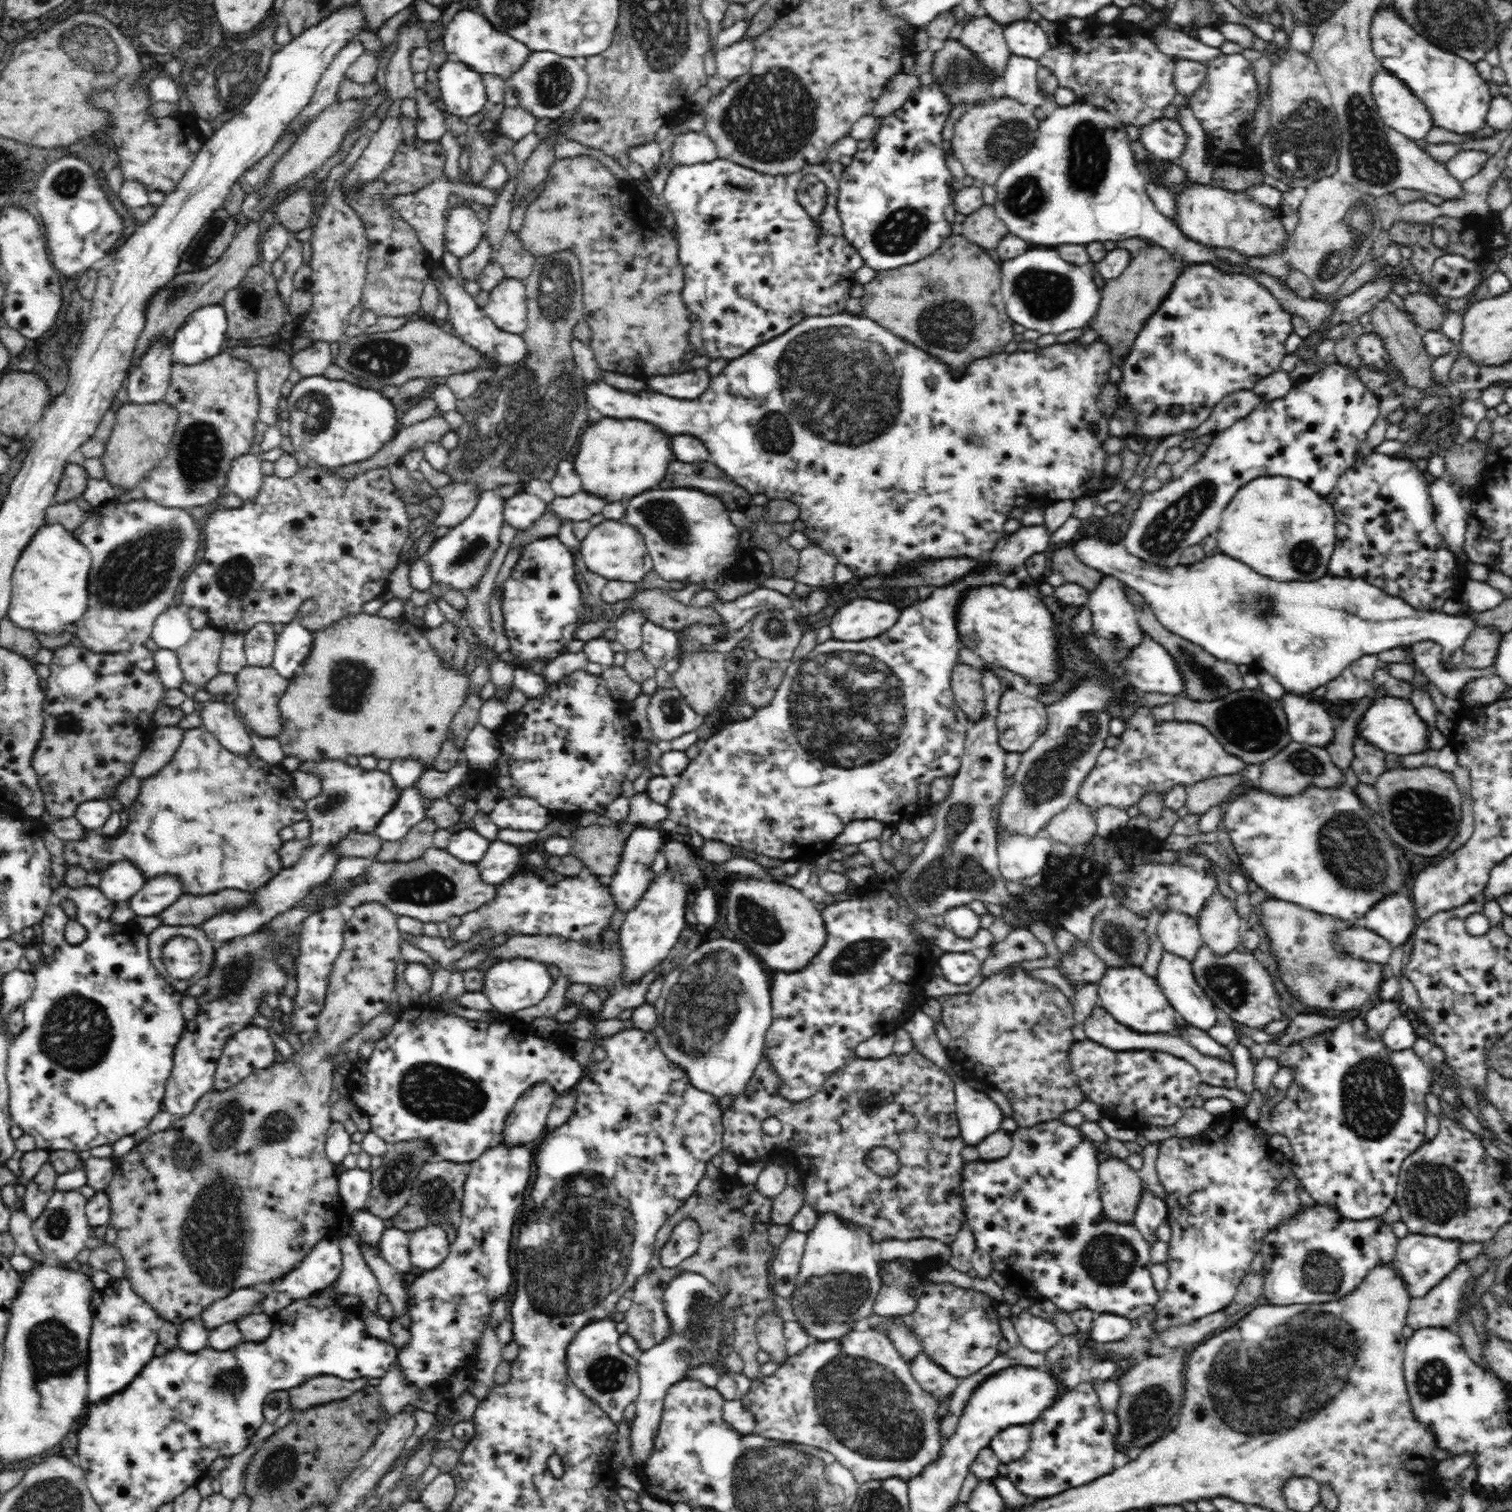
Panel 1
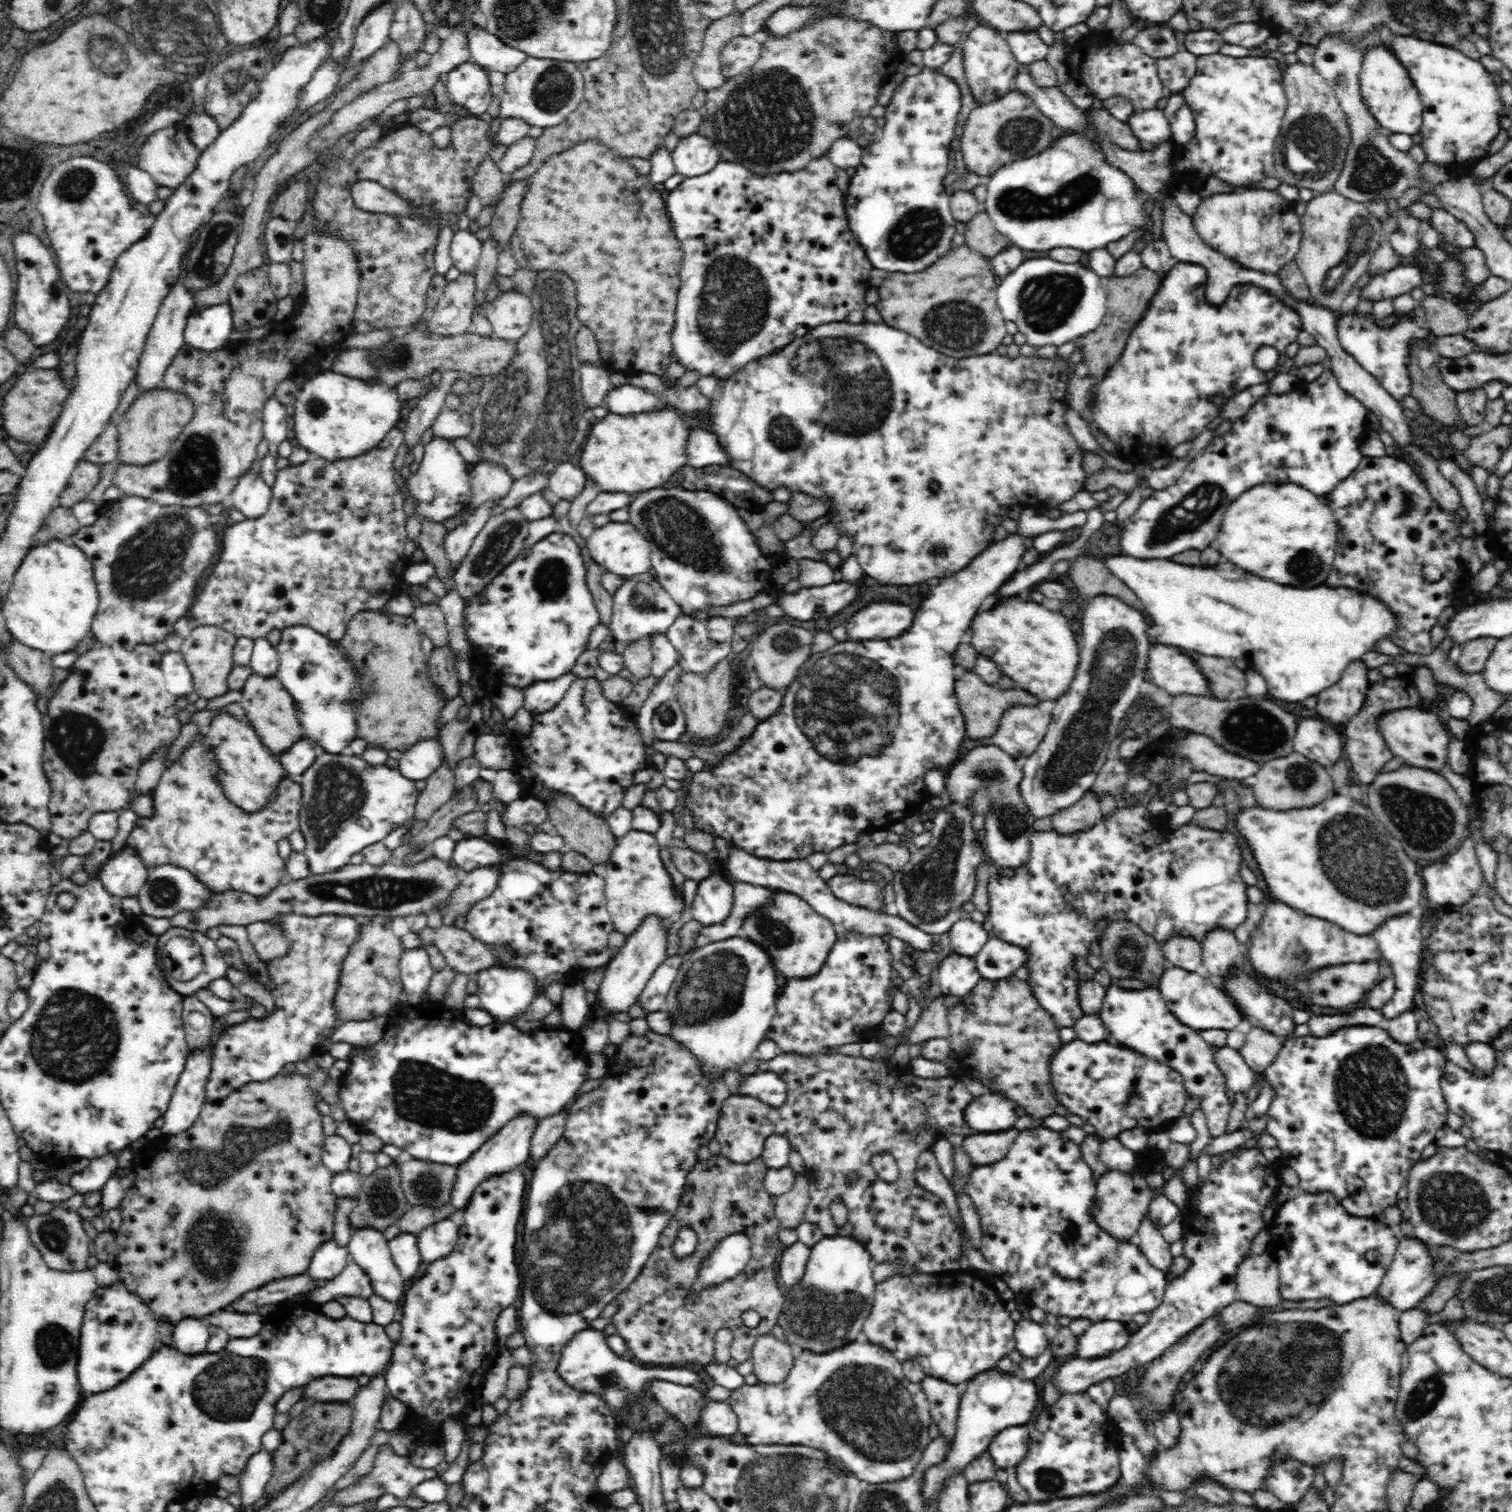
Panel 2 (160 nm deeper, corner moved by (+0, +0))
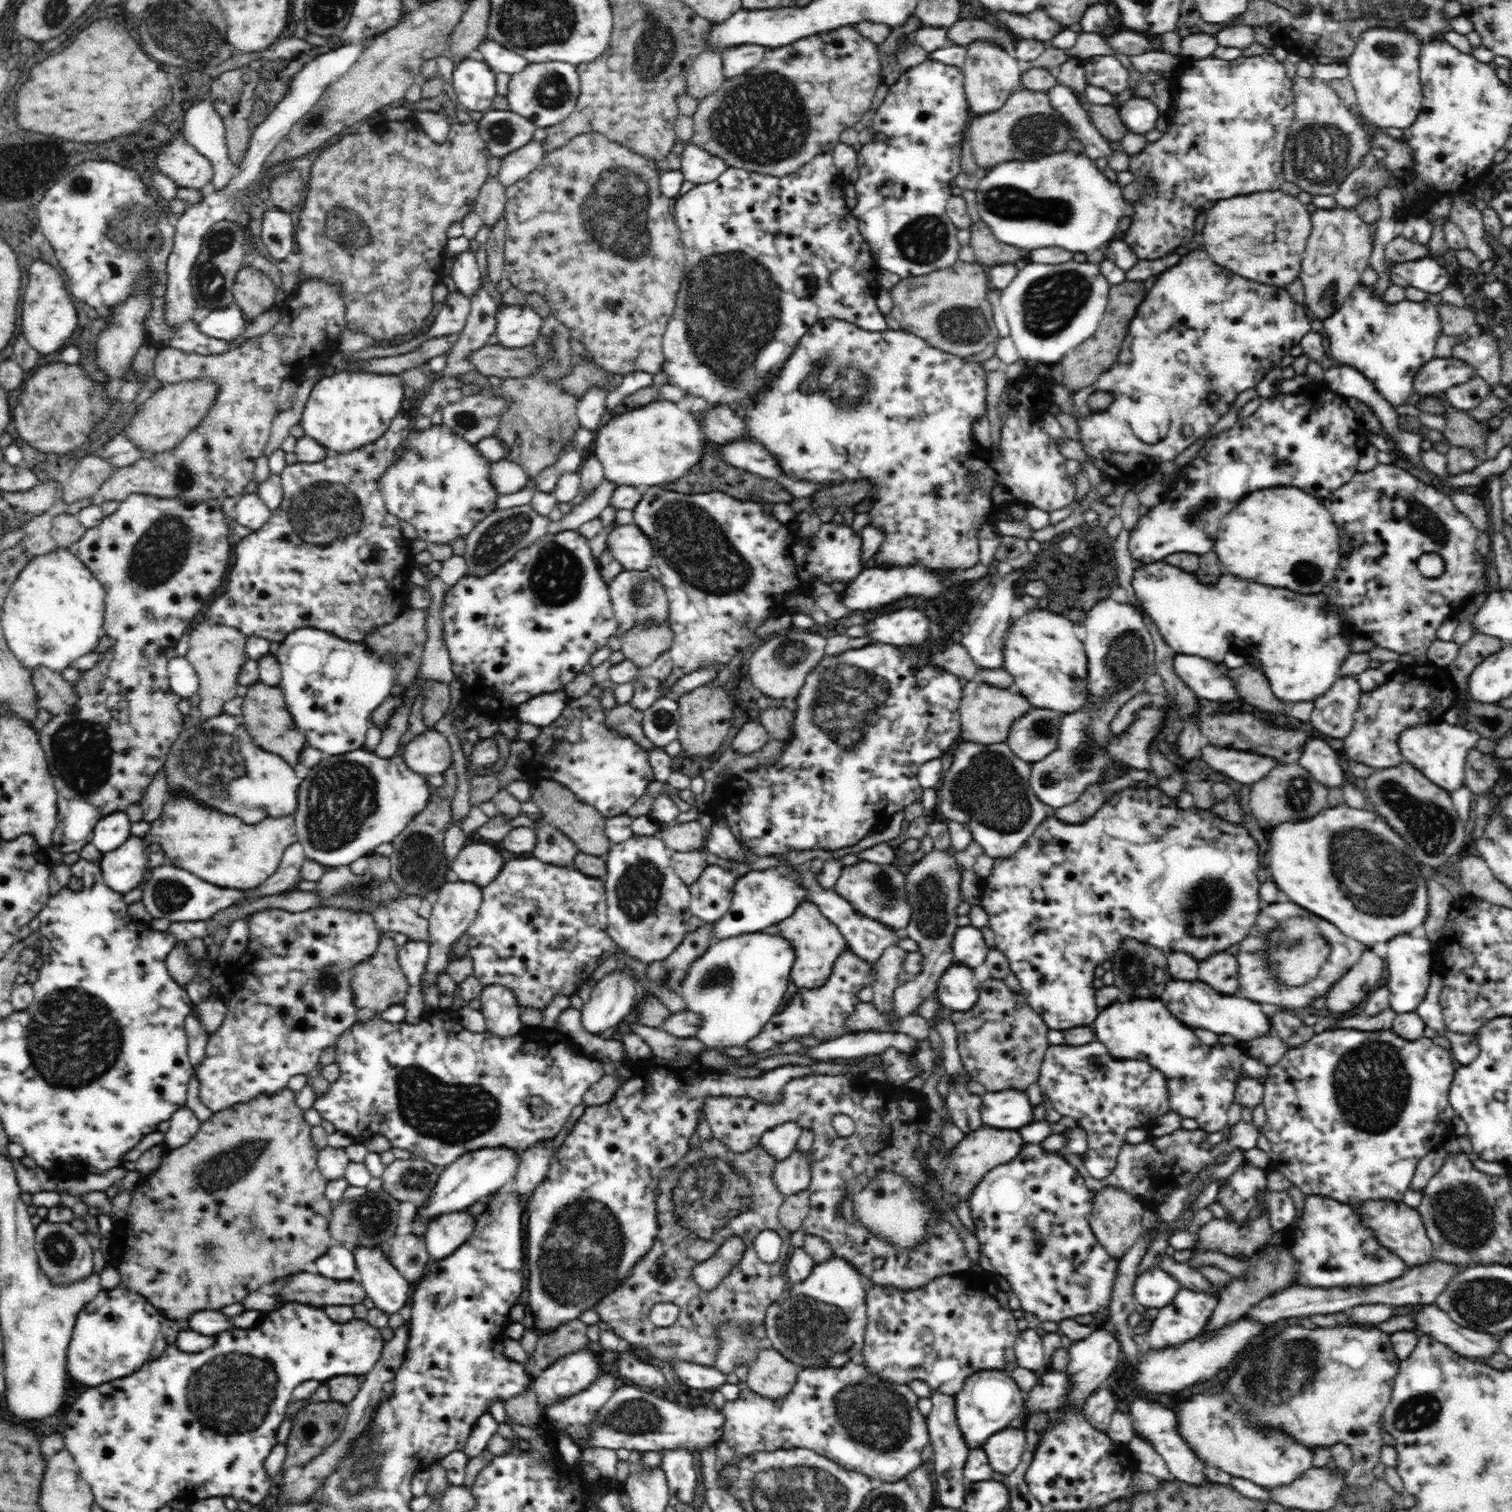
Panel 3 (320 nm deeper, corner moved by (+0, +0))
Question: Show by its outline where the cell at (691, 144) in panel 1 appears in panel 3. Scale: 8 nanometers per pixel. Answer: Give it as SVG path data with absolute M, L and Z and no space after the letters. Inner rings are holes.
M691 141L686 143L679 157L683 178L695 185L714 182L726 168L729 168L723 158Z

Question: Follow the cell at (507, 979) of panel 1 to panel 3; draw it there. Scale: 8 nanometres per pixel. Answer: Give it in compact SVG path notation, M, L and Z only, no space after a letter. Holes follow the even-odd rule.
M489 984L484 986L479 996L481 1011L484 1015L487 1029L497 1035L511 1035L526 1031L521 1022L523 1006L518 1003L516 991L502 984Z

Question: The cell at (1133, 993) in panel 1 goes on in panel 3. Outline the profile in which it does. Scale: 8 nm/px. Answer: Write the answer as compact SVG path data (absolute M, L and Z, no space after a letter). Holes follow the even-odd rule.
M1131 997L1118 999L1103 1007L1092 1022L1096 1038L1116 1058L1141 1059L1160 1070L1169 1081L1170 1110L1180 1113L1184 1118L1193 1118L1206 1134L1220 1132L1228 1125L1226 1111L1235 1102L1236 1080L1245 1073L1242 1063L1245 1055L1240 1045L1216 1044L1205 1046L1194 1032L1172 1014L1160 998Z

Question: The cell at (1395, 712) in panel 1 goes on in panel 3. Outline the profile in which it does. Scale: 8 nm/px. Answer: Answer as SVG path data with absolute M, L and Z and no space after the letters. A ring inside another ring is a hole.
M1441 719L1431 723L1418 723L1398 733L1397 745L1404 762L1423 772L1432 782L1450 792L1464 784L1464 763L1470 749L1476 749L1481 734L1465 730L1462 725L1450 725Z

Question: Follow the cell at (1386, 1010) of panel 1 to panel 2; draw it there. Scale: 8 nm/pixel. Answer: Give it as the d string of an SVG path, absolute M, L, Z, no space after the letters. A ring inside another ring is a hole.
M1410 911L1386 917L1379 922L1370 934L1377 940L1383 958L1388 960L1396 981L1394 994L1380 1008L1384 1021L1396 1018L1403 1012L1410 1011L1414 1005L1414 995L1419 990L1419 971L1424 966L1424 940L1422 936L1422 920Z

